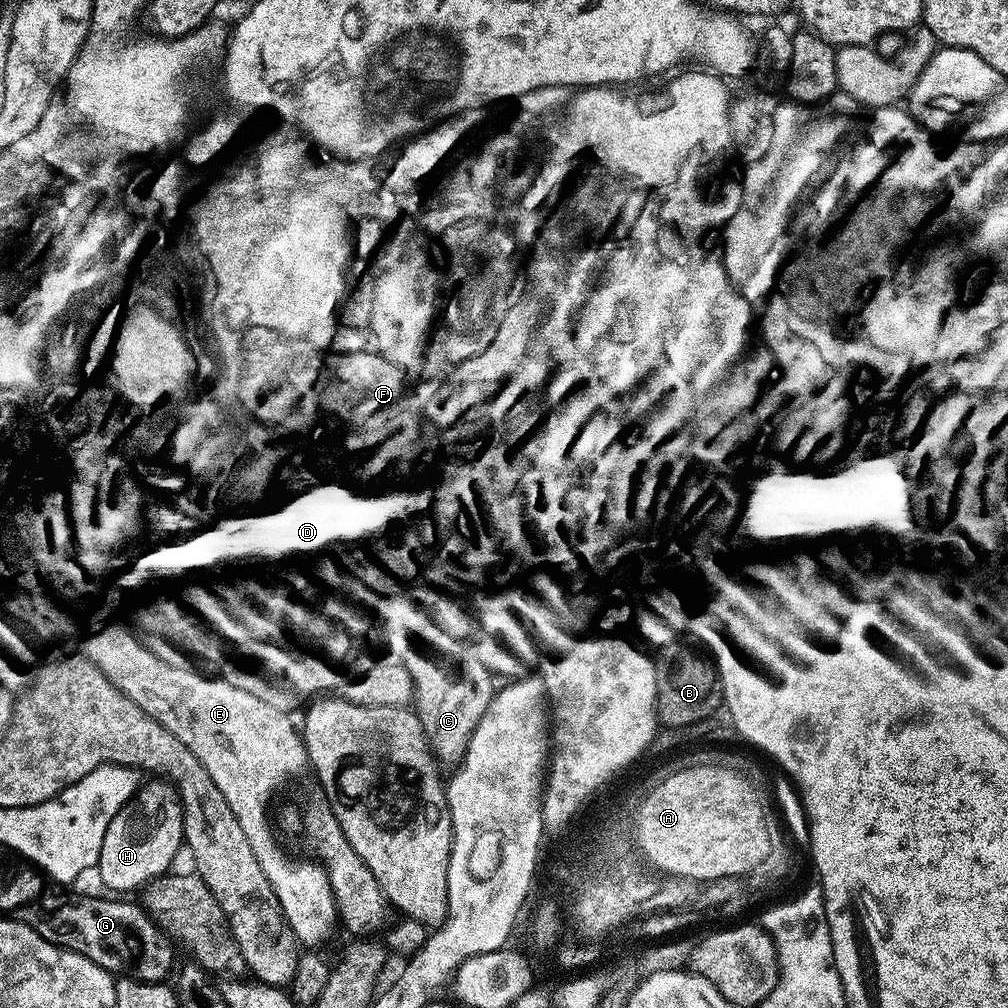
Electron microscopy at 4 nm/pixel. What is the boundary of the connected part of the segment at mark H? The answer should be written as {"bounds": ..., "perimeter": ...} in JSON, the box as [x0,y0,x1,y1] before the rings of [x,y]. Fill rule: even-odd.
{"bounds":[98,782,184,894],"perimeter":[[[148,782],[141,787],[139,795],[117,814],[106,831],[105,842],[98,867],[100,880],[109,888],[109,893],[124,894],[120,892],[139,893],[153,880],[169,875],[173,871],[172,863],[176,860],[180,848],[184,843],[184,807],[180,804],[177,789],[167,782]]]}

